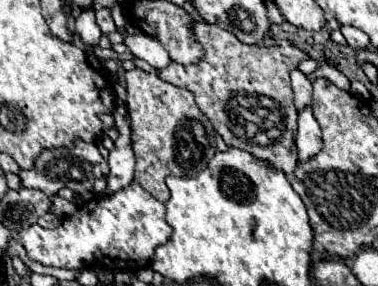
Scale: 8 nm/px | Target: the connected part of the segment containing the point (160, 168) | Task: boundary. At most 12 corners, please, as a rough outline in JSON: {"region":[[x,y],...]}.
{"region":[[126,72],[134,180],[168,200],[198,176],[216,130],[194,94]]}

